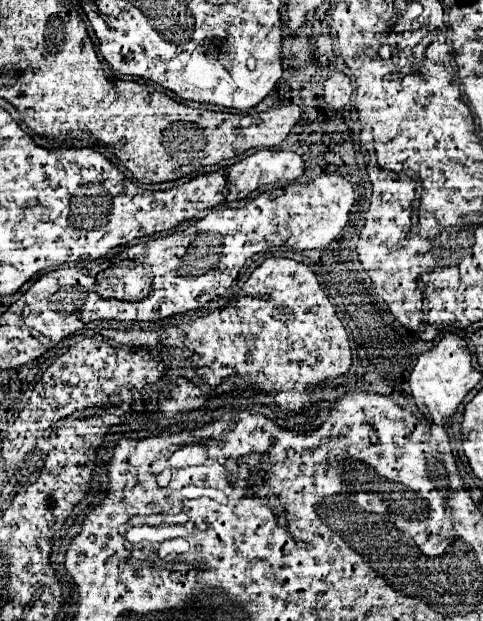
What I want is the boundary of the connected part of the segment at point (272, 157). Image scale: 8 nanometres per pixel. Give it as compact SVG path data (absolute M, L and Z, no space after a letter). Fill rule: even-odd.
M255 148L255 150L249 150L244 153L244 158L242 155L226 160L221 164L201 168L200 174L216 172L223 168L223 184L227 184L227 200L243 200L243 198L251 196L257 188L275 186L275 184L281 184L281 182L283 182L283 184L291 184L291 182L295 182L295 180L305 172L305 164L303 164L301 156L297 156L295 152L269 150L269 148L259 150L259 152L256 151L257 149ZM225 166L229 166L229 168L224 168Z

